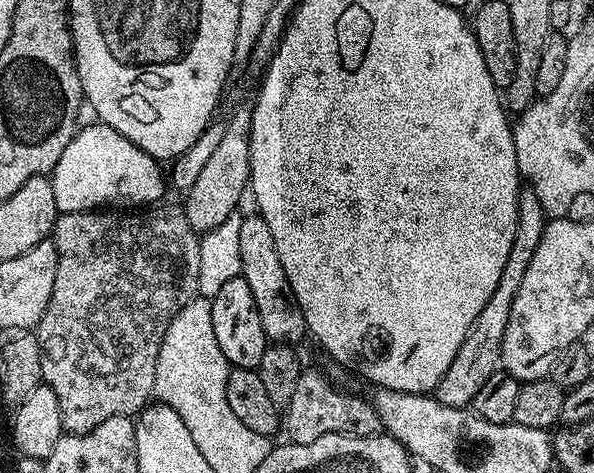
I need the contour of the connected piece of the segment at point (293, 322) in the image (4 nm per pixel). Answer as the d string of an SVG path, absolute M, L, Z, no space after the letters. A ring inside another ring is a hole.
M258 215L251 216L243 218L242 236L238 239L240 276L246 279L254 294L254 307L258 309L257 320L262 323L269 342L295 346L296 341L306 337L304 316L286 279L286 271L282 271L282 259L278 259L278 247L274 247L274 235L270 235L270 227L266 227Z

